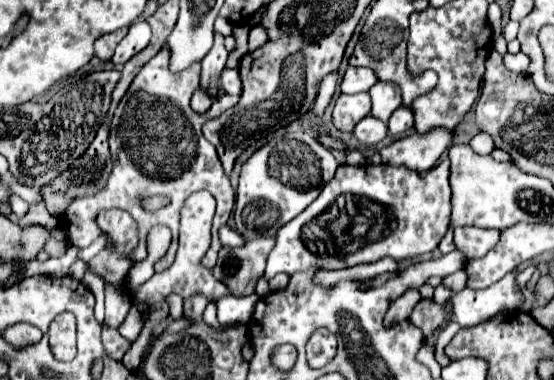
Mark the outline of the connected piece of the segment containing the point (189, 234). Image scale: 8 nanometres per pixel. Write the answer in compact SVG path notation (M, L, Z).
M194 192L184 208L182 208L182 218L180 218L180 246L178 246L178 254L176 260L170 268L162 270L160 274L154 274L148 282L144 282L142 286L138 286L132 292L132 300L144 300L150 306L160 304L168 294L180 294L182 298L190 298L190 296L204 296L210 302L220 300L222 296L228 296L230 290L226 288L224 282L216 280L212 270L202 266L202 256L206 254L208 246L210 246L210 226L212 226L212 216L214 216L214 208L216 208L216 200L210 192Z

